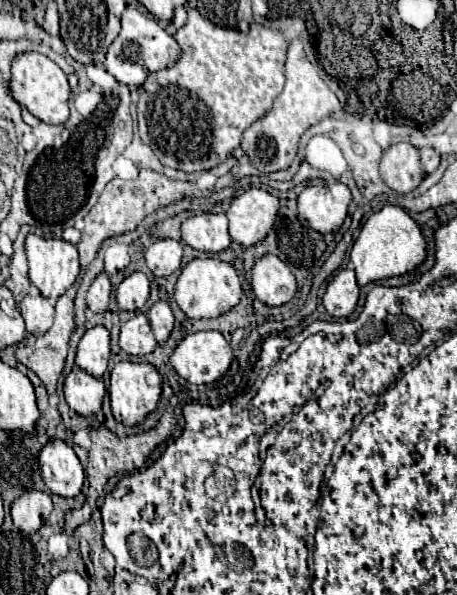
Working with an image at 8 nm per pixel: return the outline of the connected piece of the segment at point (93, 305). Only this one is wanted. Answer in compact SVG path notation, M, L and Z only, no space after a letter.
M104 271L98 273L94 277L90 289L88 289L88 295L86 295L86 303L88 303L90 311L94 311L94 313L106 311L108 299L110 299L110 291L112 291L112 285L110 285L108 275Z

